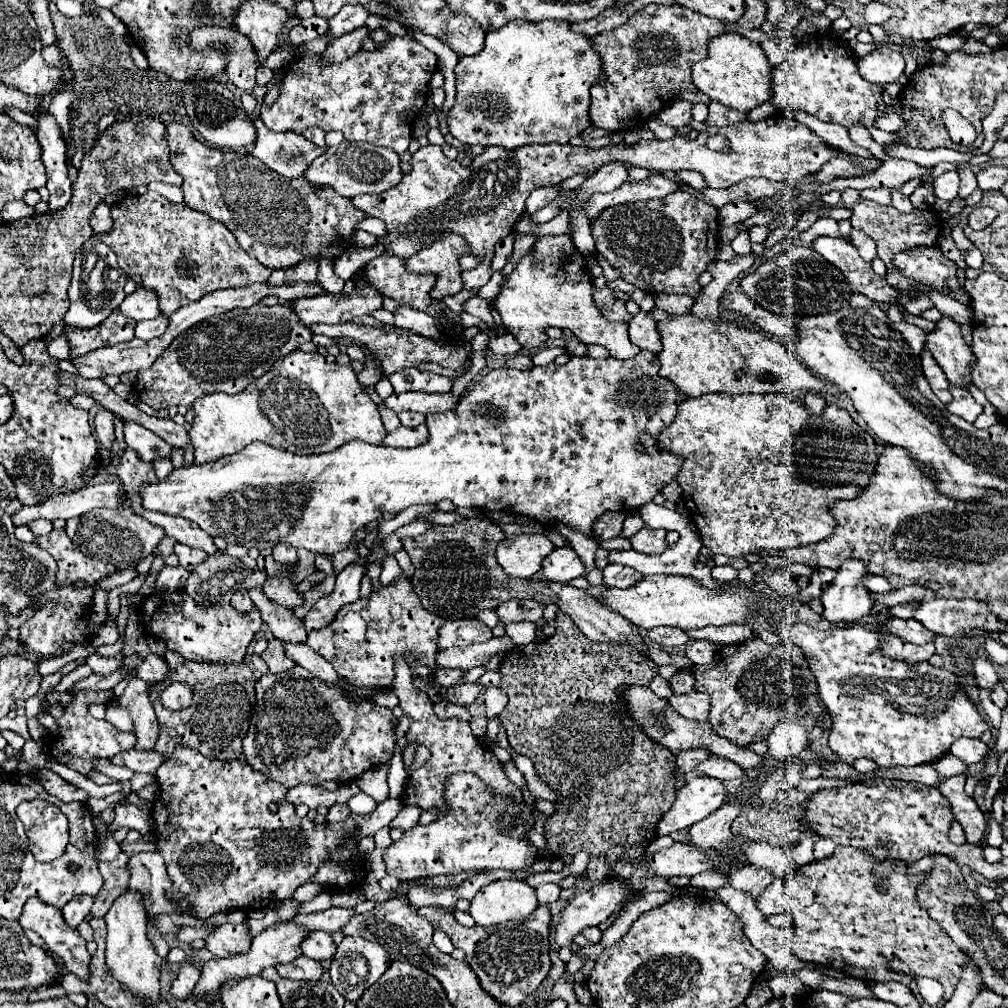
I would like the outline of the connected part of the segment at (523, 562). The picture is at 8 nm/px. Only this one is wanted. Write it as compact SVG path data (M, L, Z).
M522 533L506 537L496 547L496 559L512 577L532 577L542 559L554 549L550 539L542 533Z

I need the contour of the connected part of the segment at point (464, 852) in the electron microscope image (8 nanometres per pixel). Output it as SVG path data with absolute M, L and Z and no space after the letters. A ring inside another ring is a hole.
M472 773L448 777L444 799L450 807L444 817L426 827L414 825L384 851L388 875L408 881L486 869L522 871L534 863L538 851L524 839L524 833L534 827L534 807L528 801L510 803L510 799L496 797Z

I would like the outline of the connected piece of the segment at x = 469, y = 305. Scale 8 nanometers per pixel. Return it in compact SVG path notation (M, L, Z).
M478 295L470 297L470 299L464 303L464 311L468 311L470 315L482 319L487 326L492 327L492 325L494 325L494 319L492 319L490 311L486 311L486 301L484 301L482 297L478 297Z

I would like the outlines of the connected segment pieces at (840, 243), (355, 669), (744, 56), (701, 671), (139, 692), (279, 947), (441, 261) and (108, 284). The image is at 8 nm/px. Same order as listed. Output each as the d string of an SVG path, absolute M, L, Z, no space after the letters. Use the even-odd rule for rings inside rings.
M816 237L812 247L832 265L836 265L846 281L850 283L850 289L856 293L862 293L878 303L898 303L898 289L888 285L884 277L878 277L872 271L872 265L864 261L858 253L858 249L850 243L846 243L840 237Z
M400 575L396 583L384 587L380 585L368 599L360 599L352 605L344 605L336 619L308 633L308 645L320 653L326 661L330 661L338 675L346 677L356 687L376 687L390 689L396 673L394 655L406 659L406 653L414 653L416 663L426 665L432 673L436 667L438 655L438 629L444 625L440 615L432 615L432 611L424 609L420 597L414 591L412 581L406 575Z
M722 33L710 39L708 57L692 67L692 81L714 101L720 101L736 111L752 111L772 95L770 71L772 67L758 43L738 33Z
M760 637L742 643L718 647L712 663L694 665L694 689L710 695L708 723L712 729L736 745L764 741L784 713L804 715L806 711L820 713L816 679L804 659L804 653L794 643L768 645Z
M132 677L128 687L116 701L130 713L134 721L134 735L136 735L134 749L152 751L160 737L160 729L152 703L148 699L148 683L142 681L140 677Z
M276 923L268 929L264 929L262 933L258 933L254 939L252 939L252 945L248 949L248 953L240 953L240 955L234 955L234 957L228 957L228 959L210 959L202 965L200 969L200 979L192 991L192 997L194 1001L198 999L204 999L206 995L220 995L220 987L224 987L224 983L228 983L228 979L244 979L244 975L258 975L264 967L270 967L270 965L278 965L278 963L290 963L294 961L296 957L302 955L302 949L300 949L300 941L306 937L308 933L298 927L296 923Z
M446 233L430 247L418 251L406 259L406 269L412 273L432 273L436 275L436 285L432 287L432 299L444 299L446 295L458 293L464 289L458 273L458 257L468 253L468 245L462 237Z
M90 237L82 245L82 249L78 251L76 261L74 261L74 275L72 275L72 283L68 287L70 309L64 315L64 323L68 327L96 327L96 325L100 325L124 301L124 297L126 297L124 283L126 283L126 275L120 269L114 251L108 245L104 245L104 243L96 241L94 237ZM88 253L96 253L98 255L96 265L90 271L84 269L84 261L86 261L84 257Z

